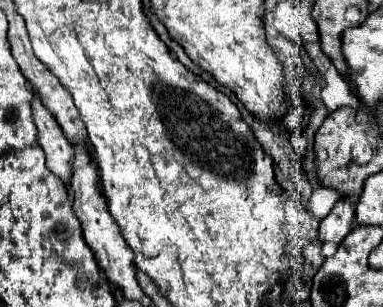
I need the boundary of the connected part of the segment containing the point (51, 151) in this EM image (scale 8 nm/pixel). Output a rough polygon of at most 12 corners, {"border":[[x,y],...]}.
{"border":[[33,89],[33,121],[47,167],[65,185],[73,145]]}

